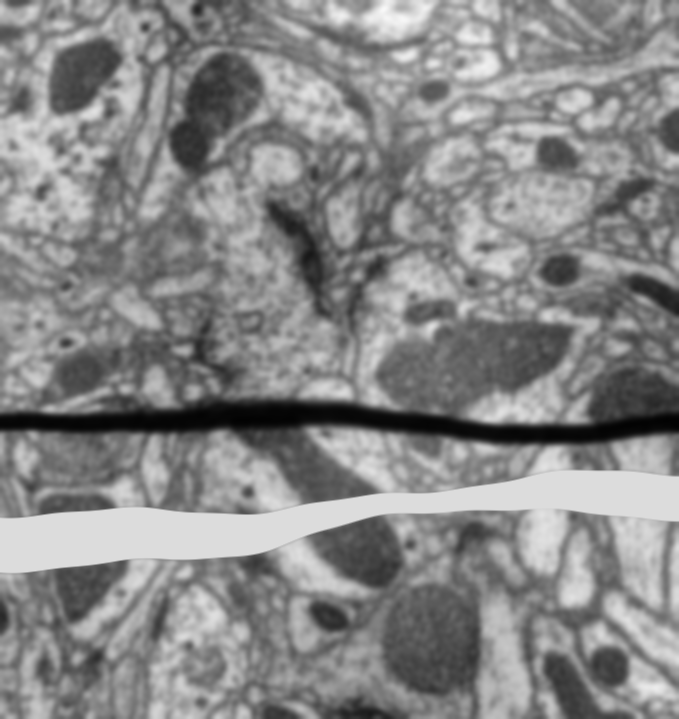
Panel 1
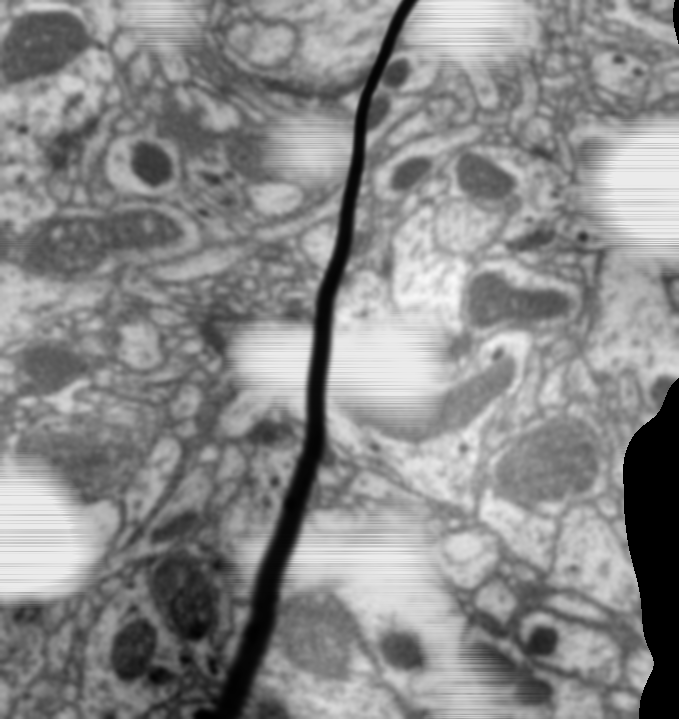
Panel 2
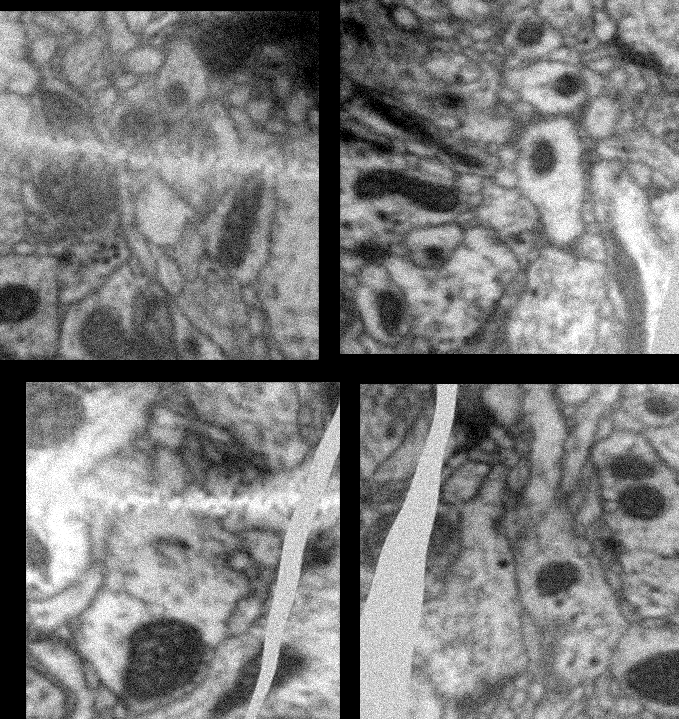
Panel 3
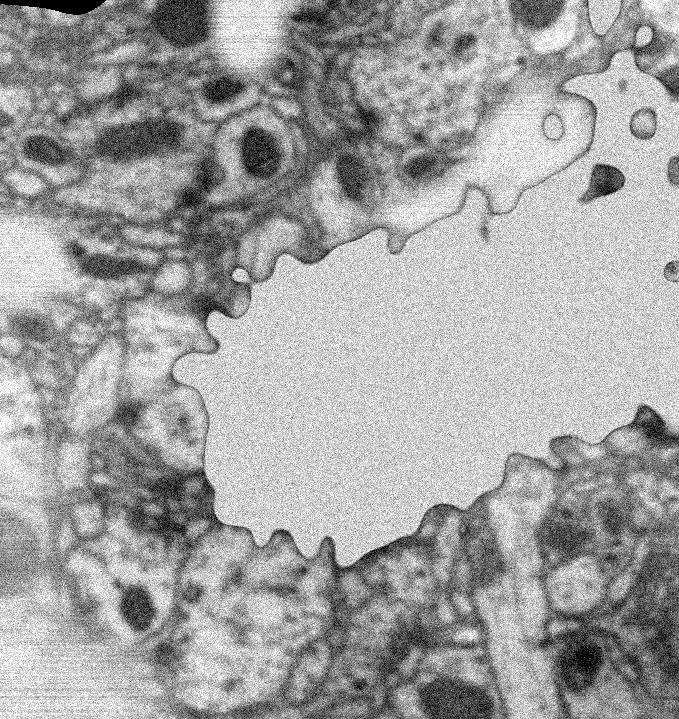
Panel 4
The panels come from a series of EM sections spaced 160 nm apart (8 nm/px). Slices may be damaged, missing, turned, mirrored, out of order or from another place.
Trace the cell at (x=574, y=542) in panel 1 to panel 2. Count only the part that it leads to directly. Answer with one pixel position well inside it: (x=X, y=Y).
(x=494, y=599)

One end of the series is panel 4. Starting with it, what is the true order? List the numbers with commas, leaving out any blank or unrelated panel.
4, 3, 2, 1

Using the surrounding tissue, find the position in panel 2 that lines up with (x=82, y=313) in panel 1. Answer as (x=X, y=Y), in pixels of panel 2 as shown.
(x=46, y=302)

